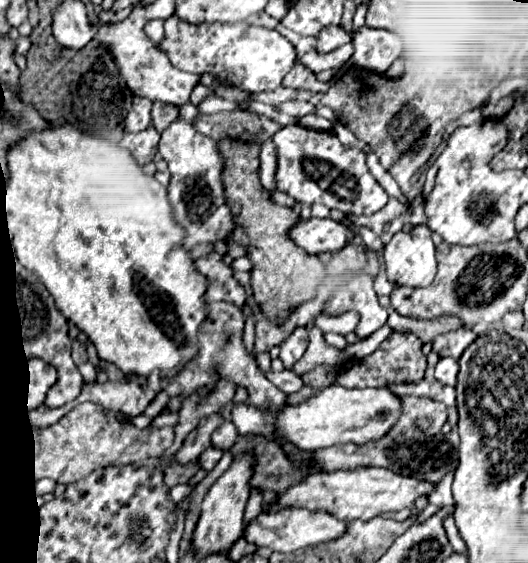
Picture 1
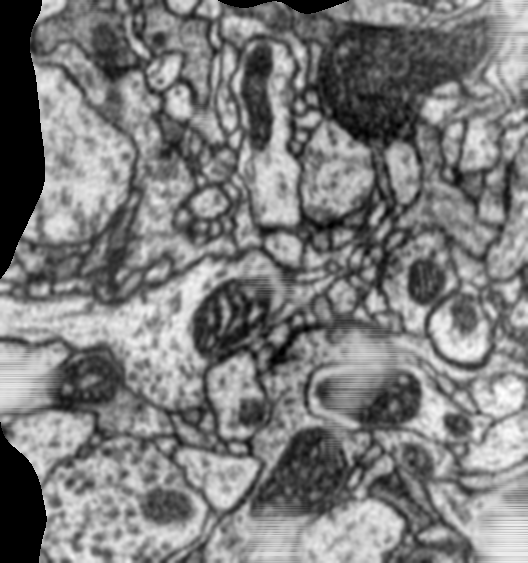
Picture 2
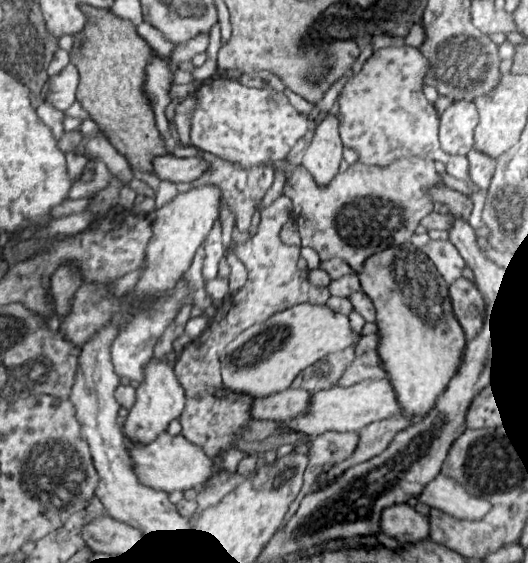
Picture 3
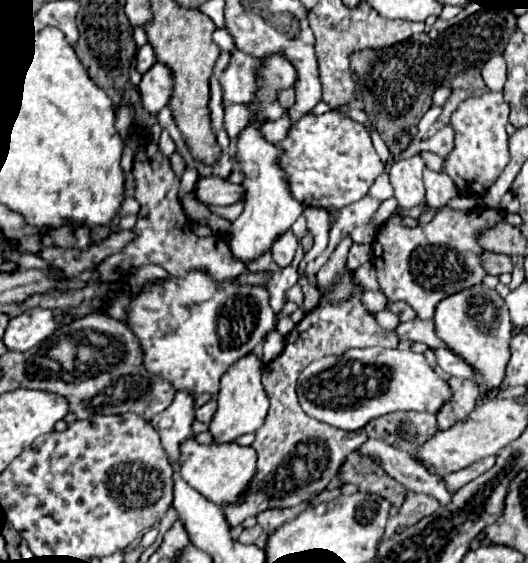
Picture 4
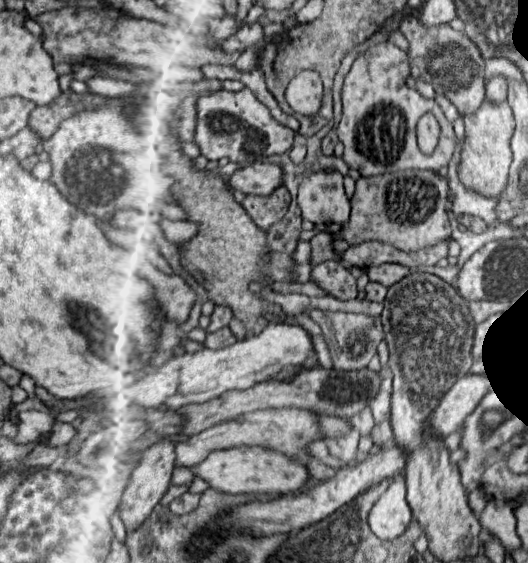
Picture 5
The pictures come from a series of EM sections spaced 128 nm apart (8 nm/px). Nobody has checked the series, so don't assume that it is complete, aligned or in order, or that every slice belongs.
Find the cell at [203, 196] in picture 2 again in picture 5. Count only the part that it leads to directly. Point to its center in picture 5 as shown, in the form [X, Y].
[262, 179]

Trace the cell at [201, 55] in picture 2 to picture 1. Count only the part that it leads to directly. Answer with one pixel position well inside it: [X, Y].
[284, 276]

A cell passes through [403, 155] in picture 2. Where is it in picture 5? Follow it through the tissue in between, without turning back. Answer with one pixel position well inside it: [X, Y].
[323, 200]

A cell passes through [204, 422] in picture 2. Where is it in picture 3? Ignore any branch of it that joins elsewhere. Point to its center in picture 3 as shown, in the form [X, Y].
[126, 395]

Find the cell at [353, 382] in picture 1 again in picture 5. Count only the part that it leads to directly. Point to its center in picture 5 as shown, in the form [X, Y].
[332, 276]

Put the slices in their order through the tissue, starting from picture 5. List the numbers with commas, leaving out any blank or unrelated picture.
5, 1, 3, 4, 2

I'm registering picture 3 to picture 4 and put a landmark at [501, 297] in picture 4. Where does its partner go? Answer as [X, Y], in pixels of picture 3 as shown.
[423, 248]

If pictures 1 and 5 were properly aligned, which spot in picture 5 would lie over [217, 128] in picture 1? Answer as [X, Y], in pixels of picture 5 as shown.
[105, 112]

